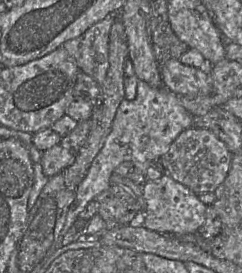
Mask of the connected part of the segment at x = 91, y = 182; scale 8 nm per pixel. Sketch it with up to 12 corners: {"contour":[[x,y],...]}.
{"contour":[[139,80],[77,186],[82,211],[124,161],[160,160],[194,116]]}

